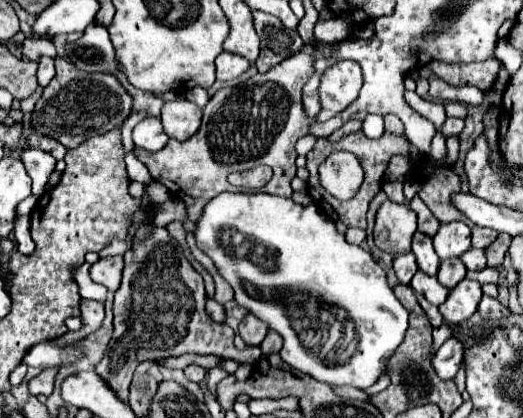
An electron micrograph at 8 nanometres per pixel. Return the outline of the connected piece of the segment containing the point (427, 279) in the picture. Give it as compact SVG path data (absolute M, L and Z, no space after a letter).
M420 270L414 274L410 286L412 286L418 294L422 294L430 304L434 304L434 306L440 306L440 304L446 300L446 296L448 296L448 288L444 288L434 276L426 276L426 274L420 272Z

